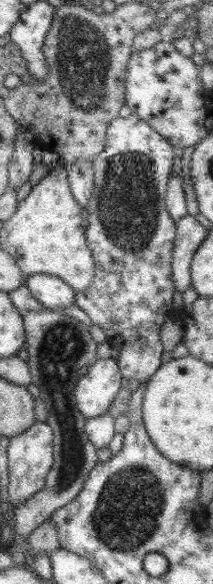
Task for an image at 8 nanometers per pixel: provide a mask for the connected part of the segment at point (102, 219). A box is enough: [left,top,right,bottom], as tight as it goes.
[75,114,182,383]

